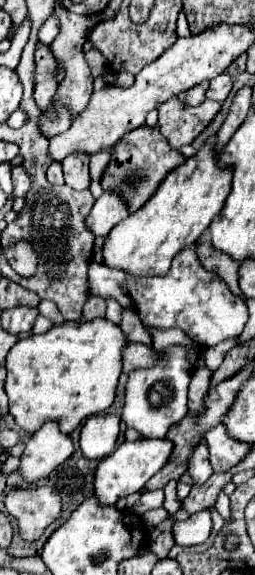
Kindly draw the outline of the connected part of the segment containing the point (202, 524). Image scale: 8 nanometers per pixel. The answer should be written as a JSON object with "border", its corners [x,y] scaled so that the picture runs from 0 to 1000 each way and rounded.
{"border":[[[788,887],[757,897],[741,897],[718,908],[694,908],[678,915],[686,925],[686,946],[702,950],[765,950],[765,946],[796,946],[820,929],[827,929],[827,890],[820,887]]]}

